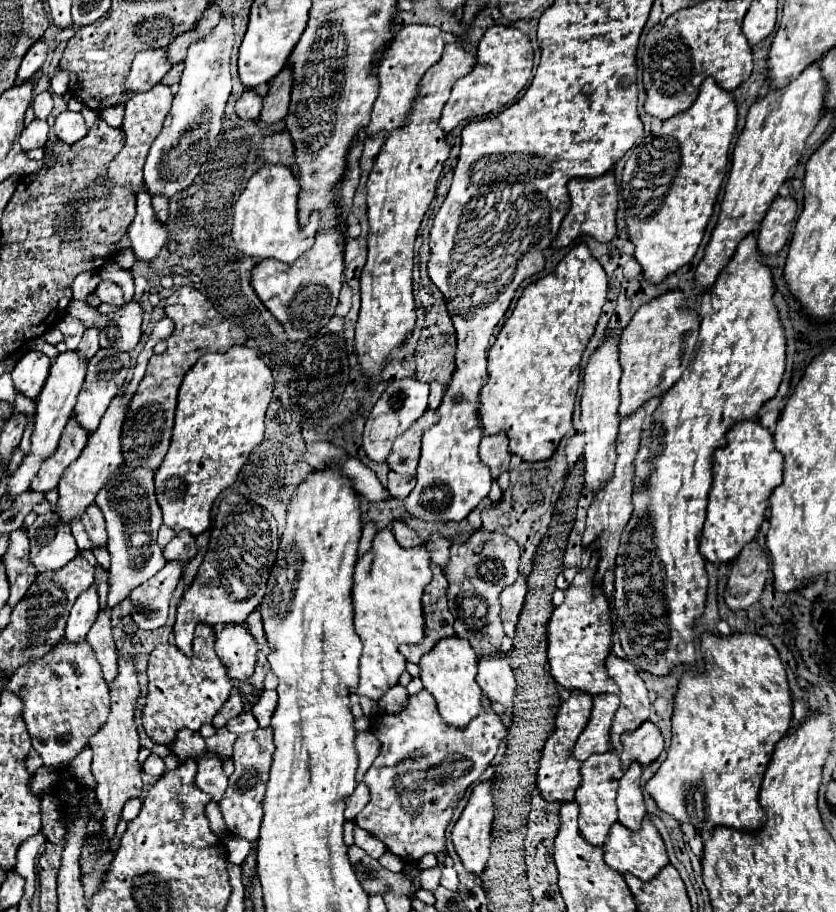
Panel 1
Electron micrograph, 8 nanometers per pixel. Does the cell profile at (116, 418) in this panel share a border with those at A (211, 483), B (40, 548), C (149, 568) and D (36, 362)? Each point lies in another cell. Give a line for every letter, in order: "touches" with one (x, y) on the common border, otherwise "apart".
A: apart
B: touches (59, 519)
C: touches (106, 481)
D: apart

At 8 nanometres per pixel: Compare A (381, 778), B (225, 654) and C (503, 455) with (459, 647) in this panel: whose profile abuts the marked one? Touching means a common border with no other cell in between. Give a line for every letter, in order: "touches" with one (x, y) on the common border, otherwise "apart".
A: touches (441, 716)
B: apart
C: apart

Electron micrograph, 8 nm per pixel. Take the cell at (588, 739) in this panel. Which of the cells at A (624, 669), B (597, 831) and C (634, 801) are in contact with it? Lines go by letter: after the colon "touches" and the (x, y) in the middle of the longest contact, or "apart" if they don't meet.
A: touches (612, 723)
B: touches (596, 753)
C: apart

